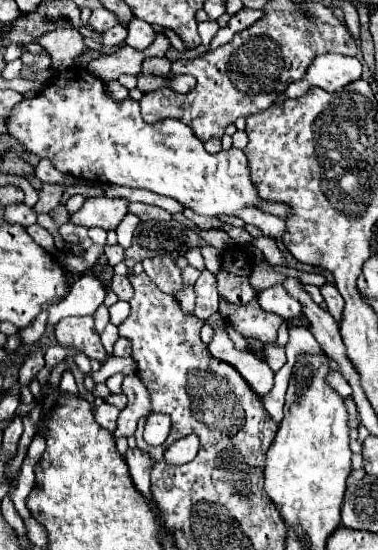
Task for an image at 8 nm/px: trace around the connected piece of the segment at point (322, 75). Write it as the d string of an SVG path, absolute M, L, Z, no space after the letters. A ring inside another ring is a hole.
M322 54L314 58L306 78L291 83L284 94L280 95L274 106L280 106L284 100L299 98L306 94L312 86L334 92L362 76L362 64L358 58L342 56L342 54Z

